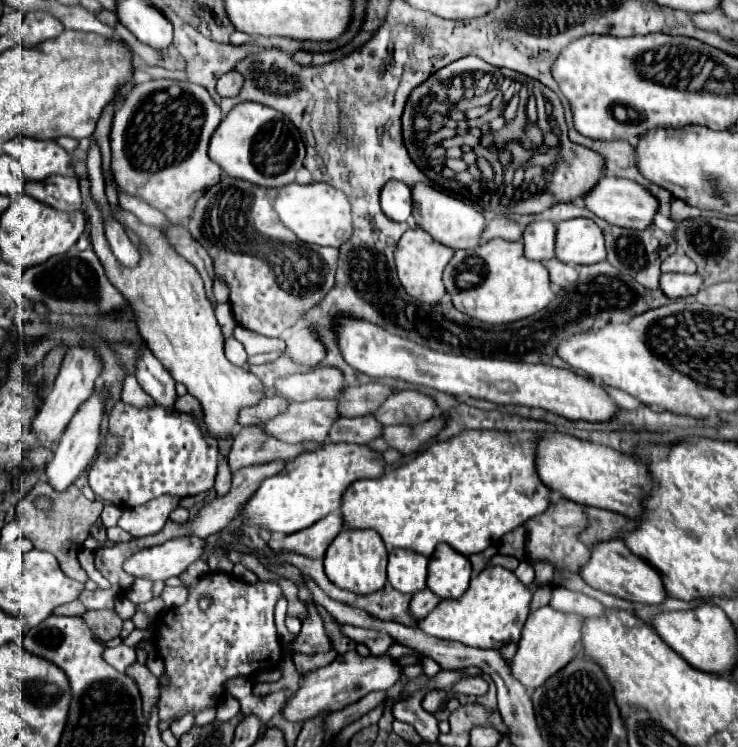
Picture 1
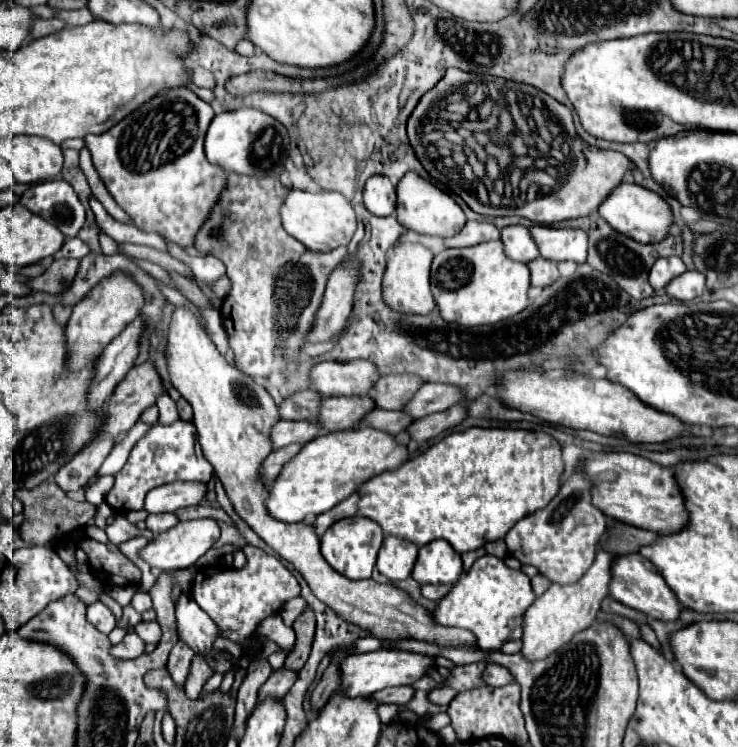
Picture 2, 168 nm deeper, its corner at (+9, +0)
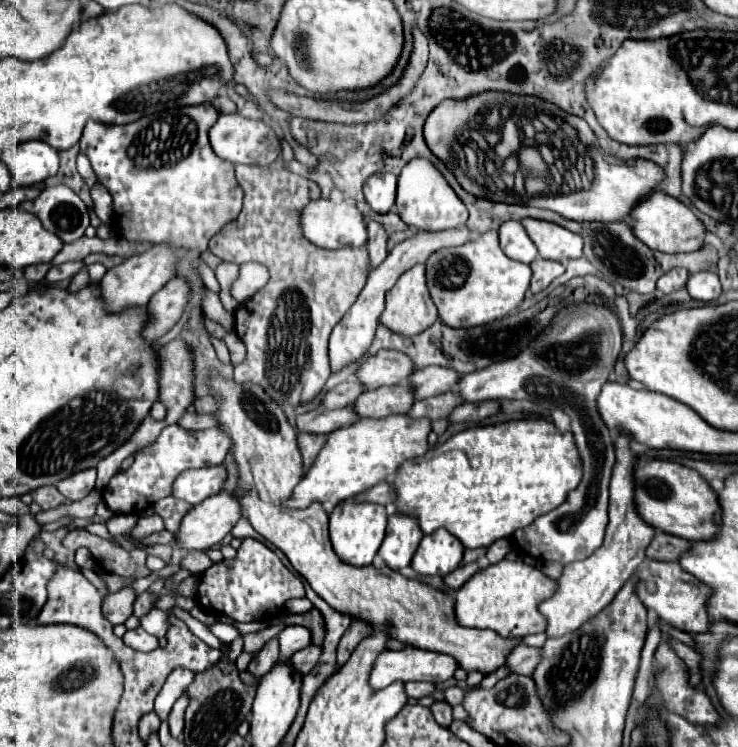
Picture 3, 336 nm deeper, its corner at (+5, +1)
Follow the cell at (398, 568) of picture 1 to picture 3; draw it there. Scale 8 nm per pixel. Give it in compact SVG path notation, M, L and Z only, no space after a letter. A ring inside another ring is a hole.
M395 514L389 516L387 534L379 548L379 556L385 560L385 564L391 570L409 570L413 554L423 538L423 532L419 530L419 524L411 516Z

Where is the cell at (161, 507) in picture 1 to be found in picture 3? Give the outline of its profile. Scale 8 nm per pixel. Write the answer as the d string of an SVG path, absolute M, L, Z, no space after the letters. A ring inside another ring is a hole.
M223 466L187 470L187 472L179 474L179 478L173 482L173 498L185 500L195 506L195 504L203 502L205 498L221 492L223 482L225 482Z

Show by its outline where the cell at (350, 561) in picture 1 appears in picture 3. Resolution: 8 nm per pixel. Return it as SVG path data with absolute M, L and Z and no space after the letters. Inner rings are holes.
M341 502L335 512L329 516L329 534L335 554L341 562L363 568L369 566L383 542L387 526L387 512L379 504L355 504L355 502Z

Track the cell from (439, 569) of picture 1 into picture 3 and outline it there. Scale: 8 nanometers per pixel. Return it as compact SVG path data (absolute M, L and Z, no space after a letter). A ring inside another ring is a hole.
M439 528L435 534L423 536L411 568L423 576L447 576L461 566L463 550L465 548L453 534Z

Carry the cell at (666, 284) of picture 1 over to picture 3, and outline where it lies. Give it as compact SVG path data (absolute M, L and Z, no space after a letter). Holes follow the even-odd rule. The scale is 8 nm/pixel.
M697 272L697 274L689 276L685 290L695 300L711 302L721 294L721 284L719 284L717 274L713 274L713 272Z

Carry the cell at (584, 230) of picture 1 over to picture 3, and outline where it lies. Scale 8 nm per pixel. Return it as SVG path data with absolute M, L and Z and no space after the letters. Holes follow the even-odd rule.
M523 218L521 224L525 226L529 238L535 242L541 258L565 262L583 256L583 238L579 234L535 218Z

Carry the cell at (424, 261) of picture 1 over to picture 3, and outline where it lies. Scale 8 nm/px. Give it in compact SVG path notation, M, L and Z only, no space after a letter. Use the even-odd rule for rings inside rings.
M417 264L411 270L407 270L397 284L387 292L387 300L385 300L385 310L381 314L381 322L395 330L397 334L403 336L415 336L423 330L427 330L433 322L437 320L437 308L431 300L431 294L427 290L427 280L425 280L425 264Z

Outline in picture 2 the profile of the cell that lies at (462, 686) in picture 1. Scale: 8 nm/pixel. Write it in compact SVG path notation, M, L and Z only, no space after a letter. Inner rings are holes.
M497 663L487 665L487 669L485 669L485 673L483 673L483 679L485 679L485 683L491 685L491 687L501 687L501 685L507 685L507 683L513 683L513 681L515 681L513 673L511 673L507 667L497 665Z

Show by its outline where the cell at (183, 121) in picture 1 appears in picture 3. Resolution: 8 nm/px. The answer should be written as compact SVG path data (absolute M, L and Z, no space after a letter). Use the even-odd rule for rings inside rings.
M205 102L205 104L199 104L199 106L181 106L181 108L175 108L175 110L163 110L159 114L151 114L151 116L145 116L145 118L139 118L137 122L131 122L131 124L123 124L123 126L103 126L99 122L87 122L85 130L83 130L83 136L81 136L81 152L91 160L91 166L97 174L97 182L101 182L113 196L113 210L115 210L115 220L117 220L117 226L119 226L119 234L125 236L127 240L131 242L153 242L153 244L169 244L173 248L179 248L179 250L197 250L197 252L205 252L207 246L209 246L209 240L223 228L227 226L227 222L233 222L241 210L241 200L243 200L243 190L241 186L237 184L235 180L235 172L233 172L233 164L231 162L225 162L221 158L215 156L215 152L211 150L209 138L207 138L207 132L209 128L215 124L217 120L217 110Z

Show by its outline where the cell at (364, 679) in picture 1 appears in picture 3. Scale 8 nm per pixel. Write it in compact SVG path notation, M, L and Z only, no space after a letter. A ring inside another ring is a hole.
M405 646L403 650L383 650L373 664L371 676L369 676L369 686L373 690L383 690L389 684L401 680L401 682L445 682L449 678L453 678L453 672L457 668L457 662L447 656L447 654L439 654L439 652L427 652L421 648L411 648Z

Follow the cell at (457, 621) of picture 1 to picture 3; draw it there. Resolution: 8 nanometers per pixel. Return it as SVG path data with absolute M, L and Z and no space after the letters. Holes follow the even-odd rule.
M501 560L471 576L455 596L455 618L467 628L489 628L501 638L523 638L543 632L547 622L537 606L555 590L555 582L545 578L537 568L525 566L521 560Z

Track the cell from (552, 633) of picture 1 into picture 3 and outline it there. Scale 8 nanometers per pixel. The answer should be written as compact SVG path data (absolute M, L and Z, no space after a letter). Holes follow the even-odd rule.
M621 434L617 438L617 462L613 466L611 486L609 486L609 524L605 532L605 542L595 554L581 562L571 562L563 568L561 578L557 580L557 590L551 598L539 604L539 612L547 620L547 638L559 638L575 632L589 618L599 614L605 606L611 604L615 594L623 588L623 584L633 576L633 572L645 560L645 548L649 546L655 530L641 522L633 504L633 474L635 454L629 450L629 436Z

